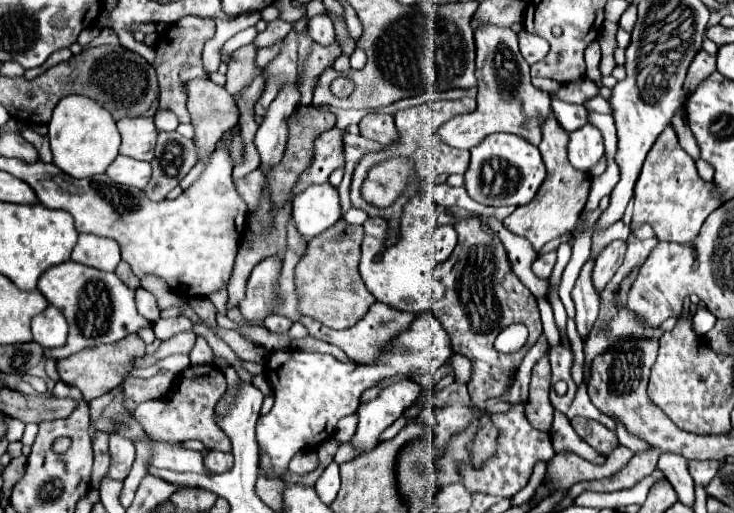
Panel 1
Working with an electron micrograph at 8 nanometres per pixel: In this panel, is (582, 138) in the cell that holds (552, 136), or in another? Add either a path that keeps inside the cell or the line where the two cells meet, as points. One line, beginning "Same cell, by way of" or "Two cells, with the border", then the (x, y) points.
Two cells, with the border (570, 134), (568, 142), (569, 161), (571, 162), (571, 165), (575, 167), (575, 169), (584, 172), (589, 172)

